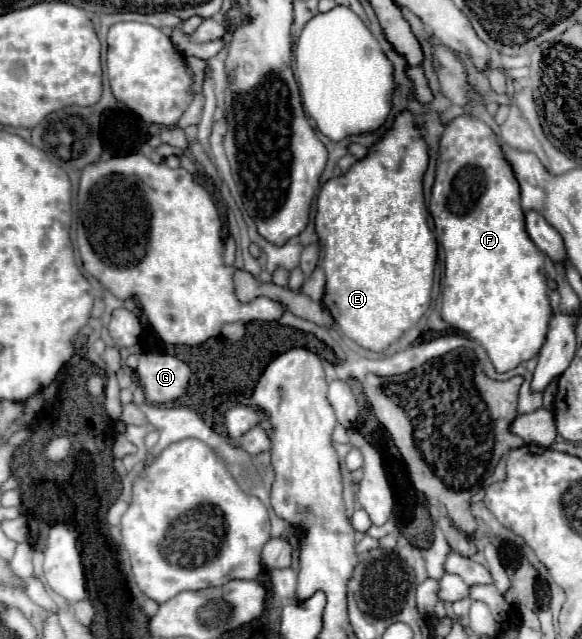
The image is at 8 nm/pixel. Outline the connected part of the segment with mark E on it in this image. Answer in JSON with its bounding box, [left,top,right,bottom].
[316,111,436,351]

